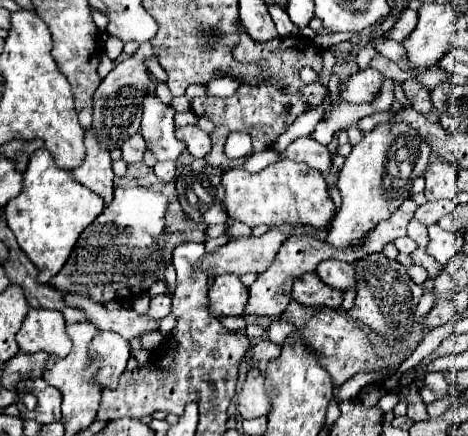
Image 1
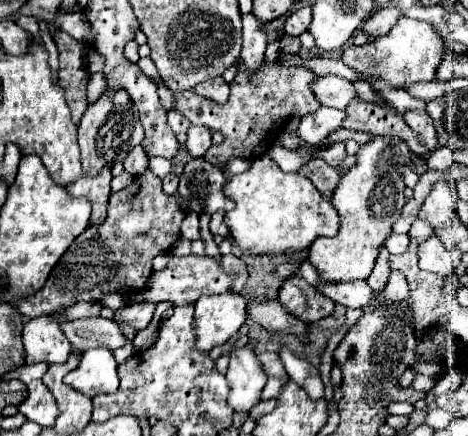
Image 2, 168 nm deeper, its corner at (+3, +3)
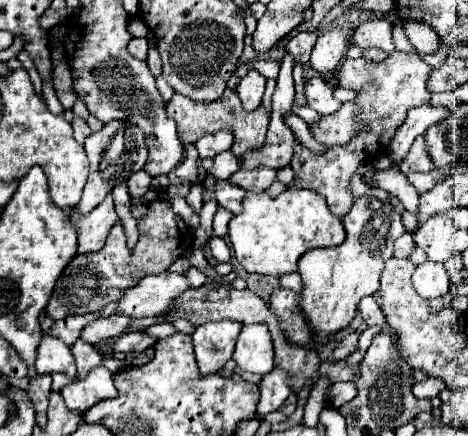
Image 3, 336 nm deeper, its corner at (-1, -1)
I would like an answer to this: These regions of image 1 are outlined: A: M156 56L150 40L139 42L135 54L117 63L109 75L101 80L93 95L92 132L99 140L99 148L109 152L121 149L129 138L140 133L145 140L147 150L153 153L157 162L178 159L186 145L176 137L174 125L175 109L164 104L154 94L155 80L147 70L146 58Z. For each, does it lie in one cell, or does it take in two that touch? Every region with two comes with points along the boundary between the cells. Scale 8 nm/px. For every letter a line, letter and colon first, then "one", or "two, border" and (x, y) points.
A: two, border (152, 93), (148, 93), (141, 102), (140, 132)

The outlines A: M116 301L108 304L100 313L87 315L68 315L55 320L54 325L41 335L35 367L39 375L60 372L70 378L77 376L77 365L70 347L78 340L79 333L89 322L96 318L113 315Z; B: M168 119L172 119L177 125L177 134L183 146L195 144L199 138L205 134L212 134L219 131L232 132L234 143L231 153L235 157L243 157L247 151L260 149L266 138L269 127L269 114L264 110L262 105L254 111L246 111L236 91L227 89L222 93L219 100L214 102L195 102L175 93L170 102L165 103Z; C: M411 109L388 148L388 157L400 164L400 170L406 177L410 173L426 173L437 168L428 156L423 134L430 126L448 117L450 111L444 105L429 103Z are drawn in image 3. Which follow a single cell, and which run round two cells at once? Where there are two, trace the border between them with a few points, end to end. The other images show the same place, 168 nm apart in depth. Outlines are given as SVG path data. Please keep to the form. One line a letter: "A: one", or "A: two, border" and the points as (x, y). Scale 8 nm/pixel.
A: two, border (44, 333), (59, 338), (69, 347)
B: one
C: two, border (423, 135), (420, 135), (411, 144), (399, 163)

